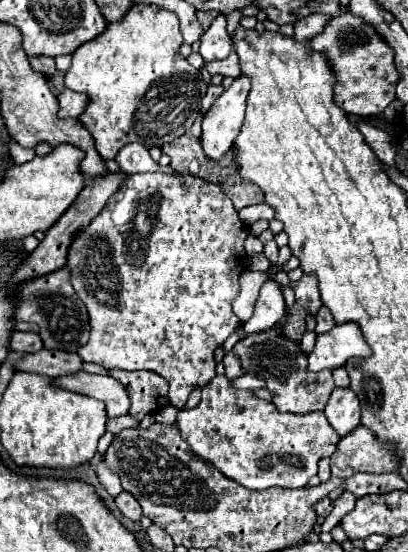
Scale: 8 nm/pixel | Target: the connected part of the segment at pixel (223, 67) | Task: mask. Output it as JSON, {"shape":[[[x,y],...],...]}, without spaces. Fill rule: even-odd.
{"shape":[[[231,52],[225,60],[215,60],[215,62],[205,64],[205,68],[207,68],[211,74],[221,74],[221,76],[231,76],[231,78],[237,78],[237,76],[241,74],[239,58],[237,58],[235,52]]]}

